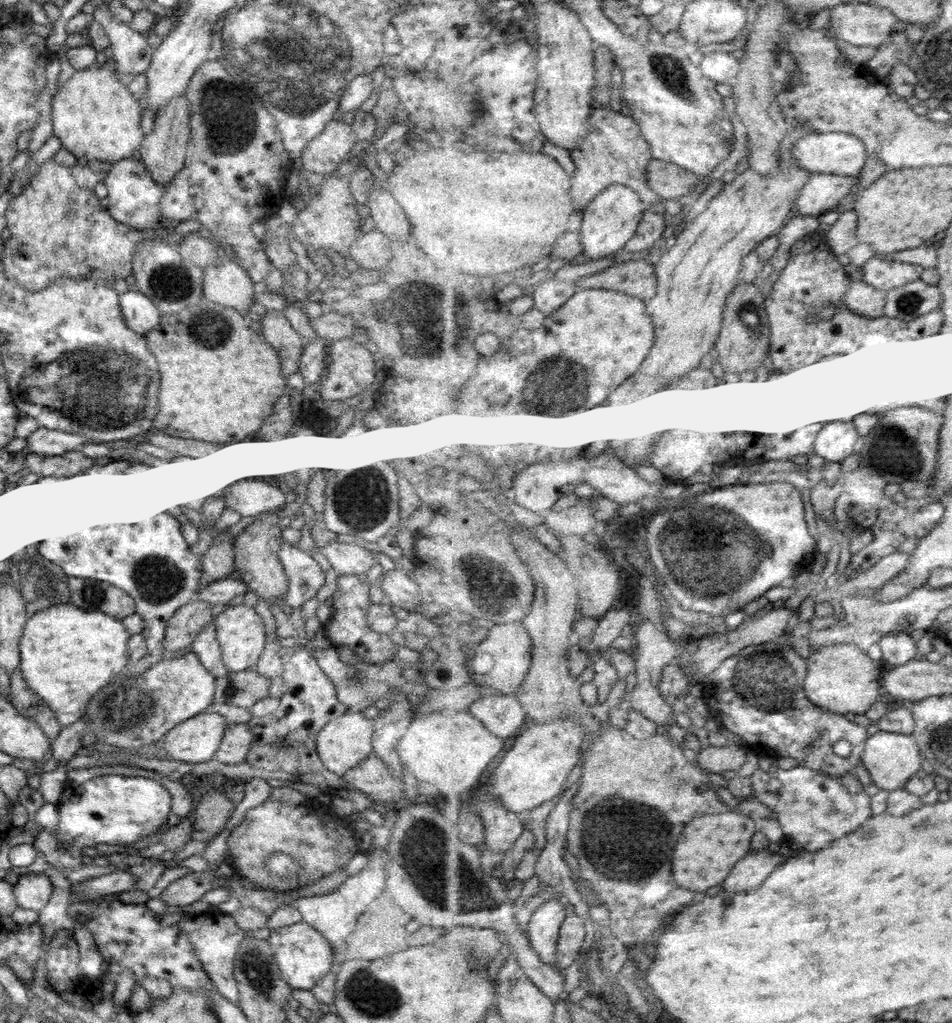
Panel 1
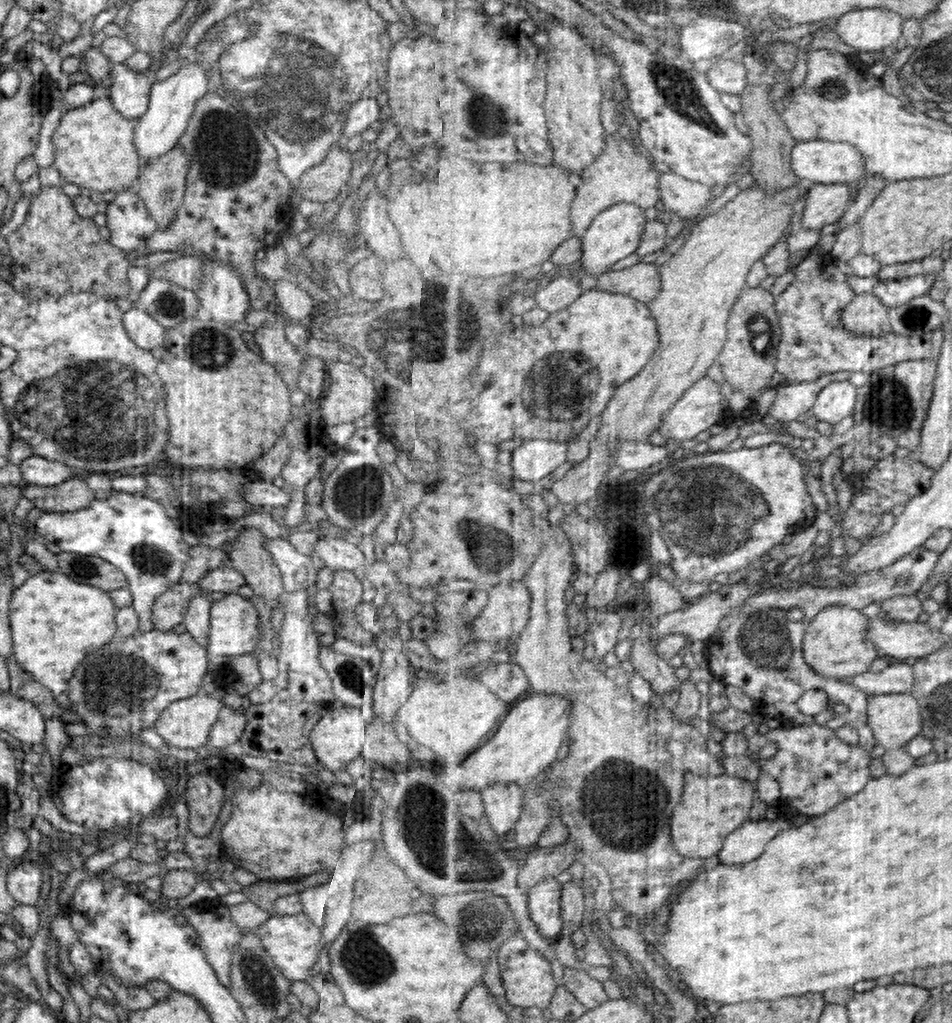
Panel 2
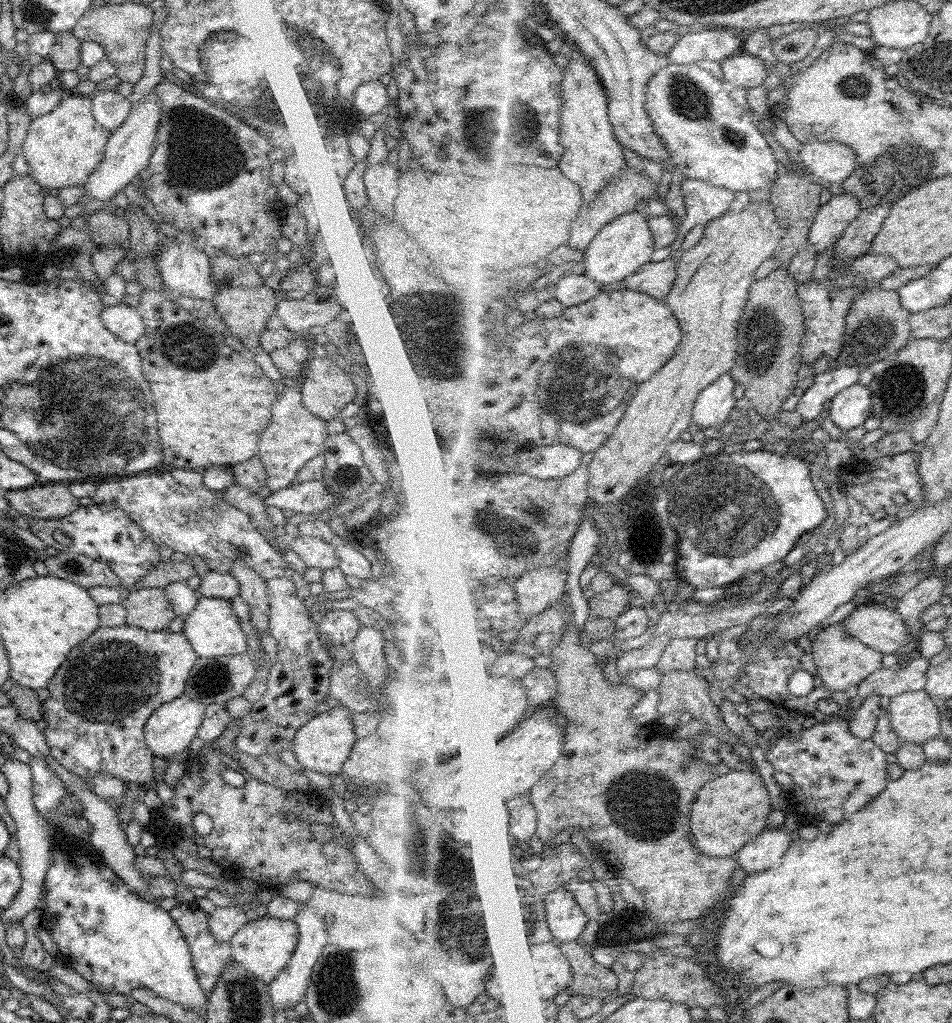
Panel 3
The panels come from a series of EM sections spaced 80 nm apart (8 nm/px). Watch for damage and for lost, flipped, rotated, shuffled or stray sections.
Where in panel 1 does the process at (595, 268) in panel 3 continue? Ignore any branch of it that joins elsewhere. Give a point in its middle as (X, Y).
(614, 218)

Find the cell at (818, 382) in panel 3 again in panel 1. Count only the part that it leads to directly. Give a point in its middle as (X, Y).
(698, 440)

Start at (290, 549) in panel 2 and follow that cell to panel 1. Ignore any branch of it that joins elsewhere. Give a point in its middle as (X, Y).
(305, 579)

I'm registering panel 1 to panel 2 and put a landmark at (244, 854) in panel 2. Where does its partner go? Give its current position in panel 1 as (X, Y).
(249, 864)

